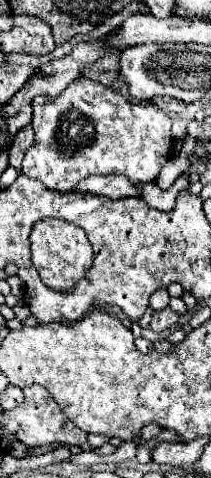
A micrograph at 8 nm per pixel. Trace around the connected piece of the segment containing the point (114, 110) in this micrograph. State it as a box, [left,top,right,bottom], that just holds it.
[21,79,173,191]

